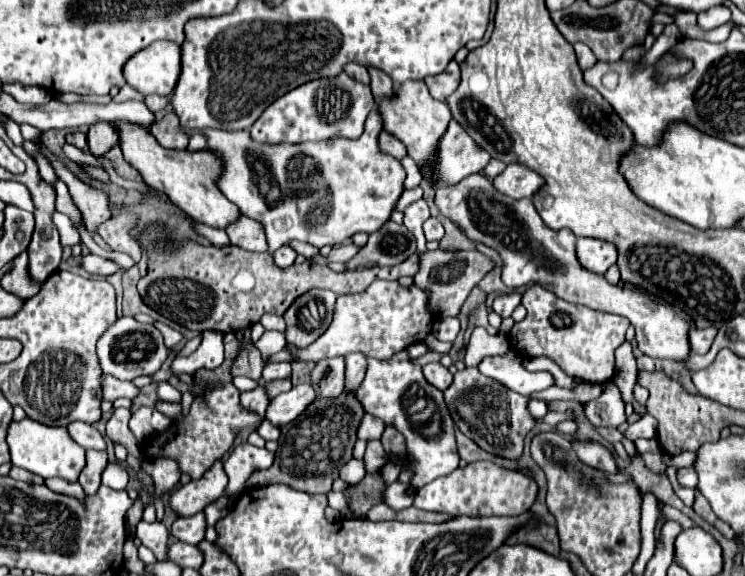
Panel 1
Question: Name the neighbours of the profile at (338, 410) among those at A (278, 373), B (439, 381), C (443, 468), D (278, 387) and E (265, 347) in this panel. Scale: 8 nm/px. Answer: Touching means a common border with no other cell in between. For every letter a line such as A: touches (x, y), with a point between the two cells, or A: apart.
A: apart
B: apart
C: touches (359, 402)
D: apart
E: apart

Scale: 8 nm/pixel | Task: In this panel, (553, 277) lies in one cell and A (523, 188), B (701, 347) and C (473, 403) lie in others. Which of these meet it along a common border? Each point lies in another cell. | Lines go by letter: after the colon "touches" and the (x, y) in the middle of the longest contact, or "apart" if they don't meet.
A: touches (507, 195)
B: touches (688, 340)
C: apart

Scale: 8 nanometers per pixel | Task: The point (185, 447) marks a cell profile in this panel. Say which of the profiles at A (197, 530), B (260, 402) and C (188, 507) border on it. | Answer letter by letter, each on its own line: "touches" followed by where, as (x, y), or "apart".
A: apart
B: touches (248, 410)
C: touches (207, 470)

